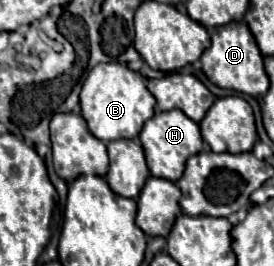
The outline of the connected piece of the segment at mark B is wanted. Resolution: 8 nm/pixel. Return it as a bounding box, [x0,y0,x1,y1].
[80,63,156,141]

